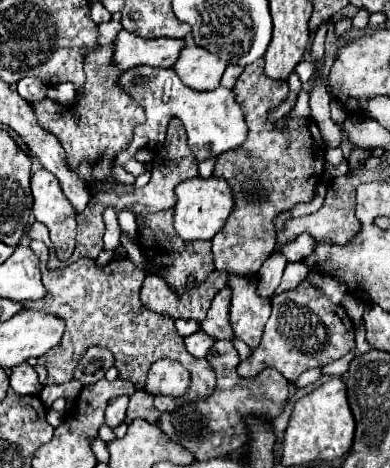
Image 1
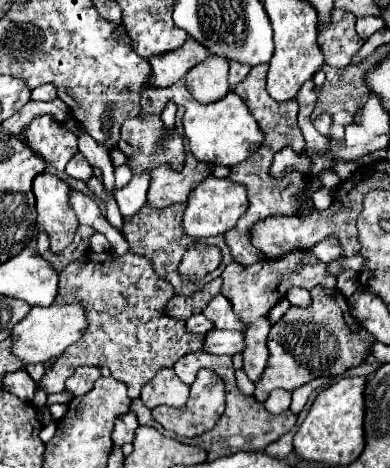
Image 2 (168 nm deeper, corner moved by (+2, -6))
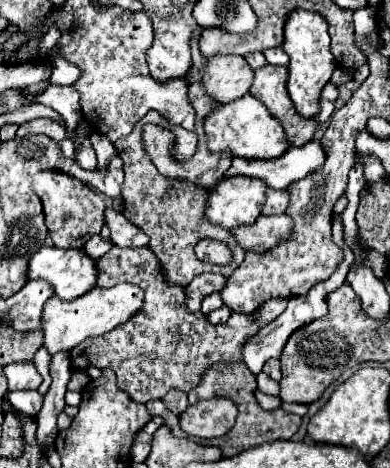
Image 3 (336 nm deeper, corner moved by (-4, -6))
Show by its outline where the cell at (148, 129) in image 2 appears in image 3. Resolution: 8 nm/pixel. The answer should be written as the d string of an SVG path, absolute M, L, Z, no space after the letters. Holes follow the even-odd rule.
M148 112L134 126L130 136L114 142L116 154L124 160L124 172L126 172L126 180L124 180L124 186L122 186L122 198L124 198L122 214L150 238L148 248L162 262L168 282L188 286L192 282L192 278L202 274L202 272L216 272L216 274L222 274L222 276L230 276L240 266L240 262L244 260L246 250L236 242L236 238L228 230L222 230L220 226L210 226L210 222L206 222L206 218L202 218L202 206L206 204L208 190L202 190L202 188L198 188L194 184L188 184L188 182L168 180L166 176L158 174L158 170L156 170L154 162L150 162L150 156L148 156L148 152L144 148L144 142L142 142L144 124L160 124L174 134L175 144L172 156L176 162L186 162L196 152L196 134L194 132L166 122L166 118L162 118L158 112ZM202 238L216 238L216 240L226 242L230 246L232 254L234 254L232 264L216 266L216 264L200 262L194 254L194 246Z

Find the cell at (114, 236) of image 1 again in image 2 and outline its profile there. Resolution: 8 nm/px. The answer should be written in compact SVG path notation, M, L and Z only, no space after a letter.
M78 126L78 128L80 128L78 150L88 158L88 162L90 162L92 166L98 166L98 168L102 170L102 180L104 184L108 186L108 190L112 190L112 194L114 194L114 166L110 161L108 148L96 144L96 142L88 136L88 132L84 132L82 126Z

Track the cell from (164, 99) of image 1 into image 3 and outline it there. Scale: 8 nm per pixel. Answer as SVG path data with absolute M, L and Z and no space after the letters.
M244 94L242 98L230 102L230 104L218 104L206 118L204 118L204 132L208 140L208 150L212 154L218 152L230 152L234 156L242 158L278 158L288 150L286 134L280 126L280 122L270 116L268 108L256 100L252 94Z

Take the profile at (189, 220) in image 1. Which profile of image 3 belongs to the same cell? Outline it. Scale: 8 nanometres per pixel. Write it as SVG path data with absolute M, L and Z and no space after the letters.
M232 176L222 178L206 200L204 216L208 222L218 224L226 230L242 224L252 224L266 202L266 184L258 178Z

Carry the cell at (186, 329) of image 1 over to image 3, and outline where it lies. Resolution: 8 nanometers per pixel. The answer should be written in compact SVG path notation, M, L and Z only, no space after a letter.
M222 306L220 310L210 312L206 318L208 318L208 322L210 322L210 324L224 324L224 322L230 318L230 314L232 314L232 310L230 310L228 306Z

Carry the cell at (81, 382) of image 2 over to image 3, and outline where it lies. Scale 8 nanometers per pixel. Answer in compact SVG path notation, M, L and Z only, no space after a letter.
M72 372L72 378L70 378L70 382L68 382L68 390L84 390L88 384L90 384L90 374L88 372Z

